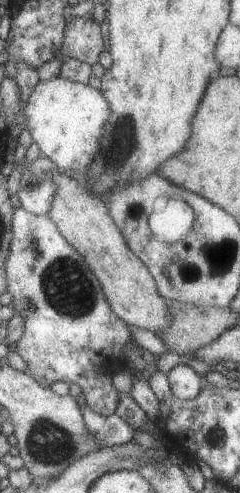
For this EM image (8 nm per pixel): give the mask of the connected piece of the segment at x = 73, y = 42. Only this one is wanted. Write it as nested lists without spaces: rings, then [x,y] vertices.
[[[90,17],[69,18],[66,26],[66,39],[61,48],[59,60],[65,62],[69,58],[79,59],[80,61],[97,64],[105,44],[103,44],[103,34],[101,34],[101,26],[96,20]]]

